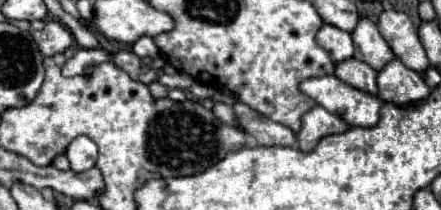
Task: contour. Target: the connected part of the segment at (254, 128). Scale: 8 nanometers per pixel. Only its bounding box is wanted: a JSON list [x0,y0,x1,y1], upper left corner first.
[232,102,296,146]

